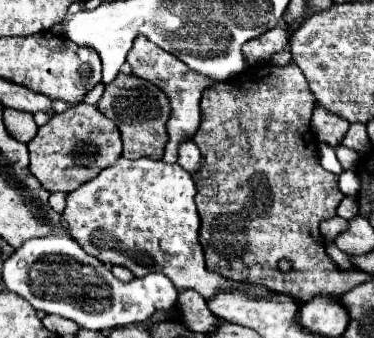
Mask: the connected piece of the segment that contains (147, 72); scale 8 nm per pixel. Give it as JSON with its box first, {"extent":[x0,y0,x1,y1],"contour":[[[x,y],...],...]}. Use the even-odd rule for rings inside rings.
{"extent":[127,37,217,163],"contour":[[[137,37],[133,43],[133,49],[127,55],[127,63],[133,69],[133,75],[151,81],[153,85],[161,87],[165,91],[165,95],[169,97],[169,105],[171,105],[171,117],[167,121],[167,133],[169,133],[169,143],[165,145],[165,153],[163,153],[163,161],[167,163],[177,163],[177,147],[183,139],[189,139],[195,135],[199,121],[201,121],[201,113],[199,113],[199,101],[201,101],[201,93],[215,85],[217,81],[211,81],[211,77],[203,77],[201,73],[195,73],[193,69],[187,69],[187,65],[183,65],[183,61],[179,61],[175,55],[165,53],[161,47],[157,47],[155,43],[151,43],[145,37]]]}

